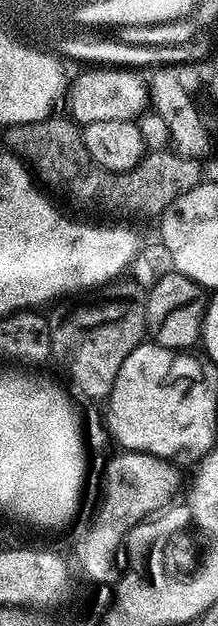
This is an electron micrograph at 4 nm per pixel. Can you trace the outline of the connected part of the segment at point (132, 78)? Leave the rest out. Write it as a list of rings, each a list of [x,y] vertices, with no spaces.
[[[92,66],[76,81],[71,81],[66,92],[66,105],[71,119],[83,126],[90,122],[118,122],[119,120],[139,121],[150,108],[150,84],[139,76],[139,71],[128,66]]]

